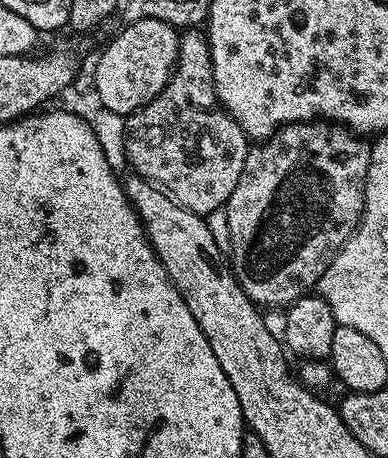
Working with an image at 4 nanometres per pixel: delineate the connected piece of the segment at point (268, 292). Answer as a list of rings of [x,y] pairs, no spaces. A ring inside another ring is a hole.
[[[321,118],[303,120],[300,124],[284,124],[271,136],[251,147],[244,162],[244,170],[240,174],[240,182],[236,182],[236,190],[232,190],[225,210],[228,218],[228,230],[230,231],[228,260],[232,265],[234,276],[238,279],[238,285],[256,306],[267,304],[270,308],[280,307],[279,309],[283,306],[289,306],[301,296],[307,295],[317,285],[324,270],[328,270],[332,258],[336,258],[336,254],[346,245],[346,239],[354,233],[359,220],[362,219],[362,207],[366,197],[366,175],[370,165],[370,149],[371,145],[363,137],[351,132],[349,128],[327,122]]]

